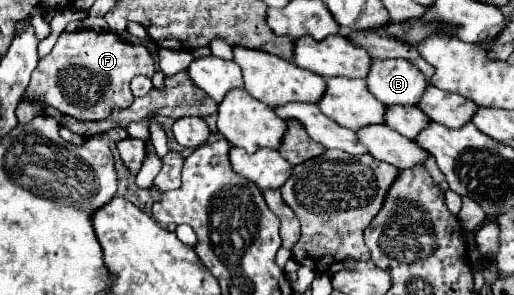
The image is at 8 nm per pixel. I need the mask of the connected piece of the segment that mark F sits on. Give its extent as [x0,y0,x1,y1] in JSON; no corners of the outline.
[27,29,155,121]

